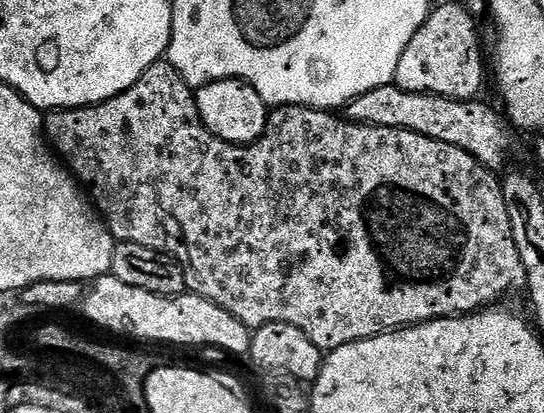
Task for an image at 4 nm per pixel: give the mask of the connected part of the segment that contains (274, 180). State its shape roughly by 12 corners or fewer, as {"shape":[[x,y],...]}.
{"shape":[[170,62],[45,136],[116,241],[327,354],[527,282],[500,177]]}

